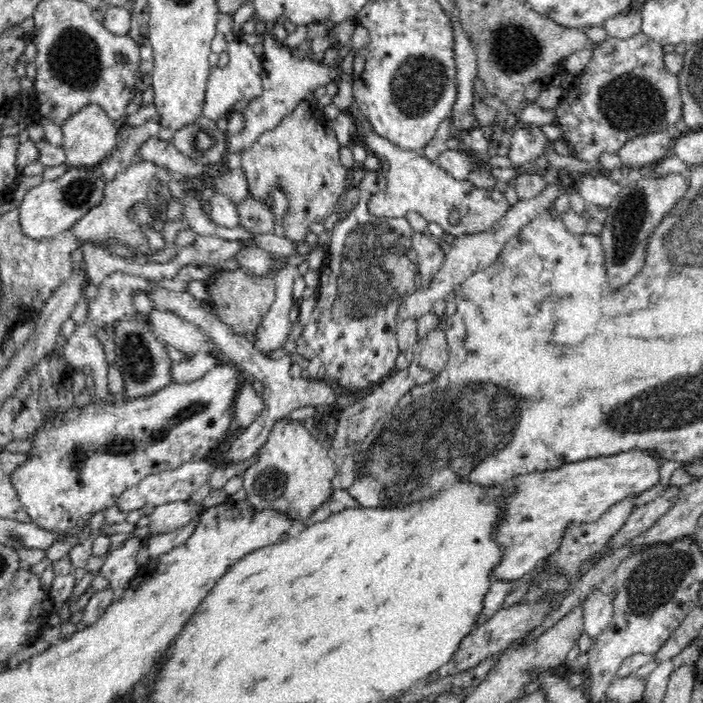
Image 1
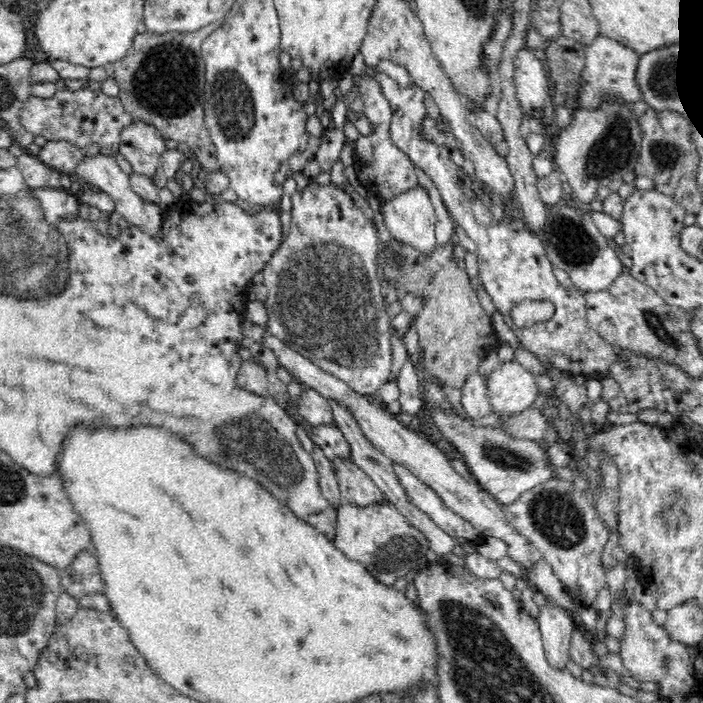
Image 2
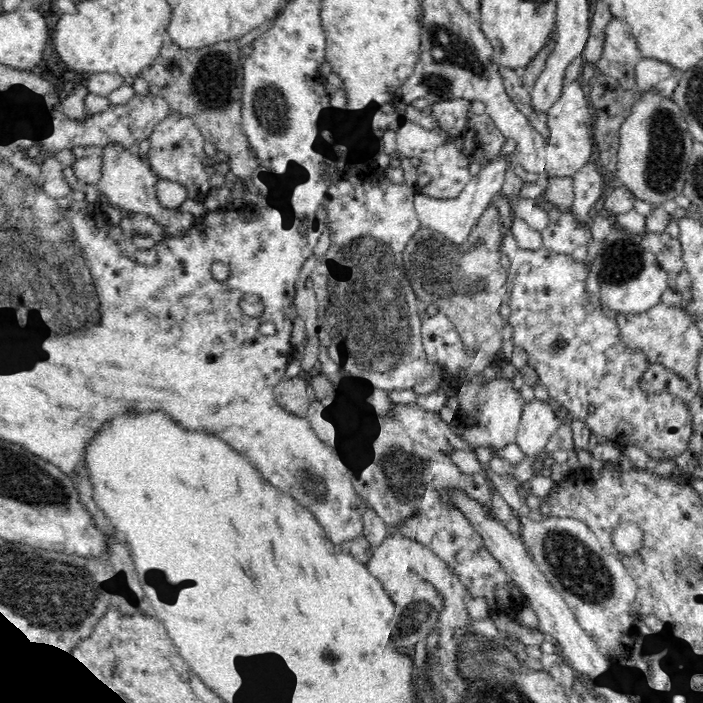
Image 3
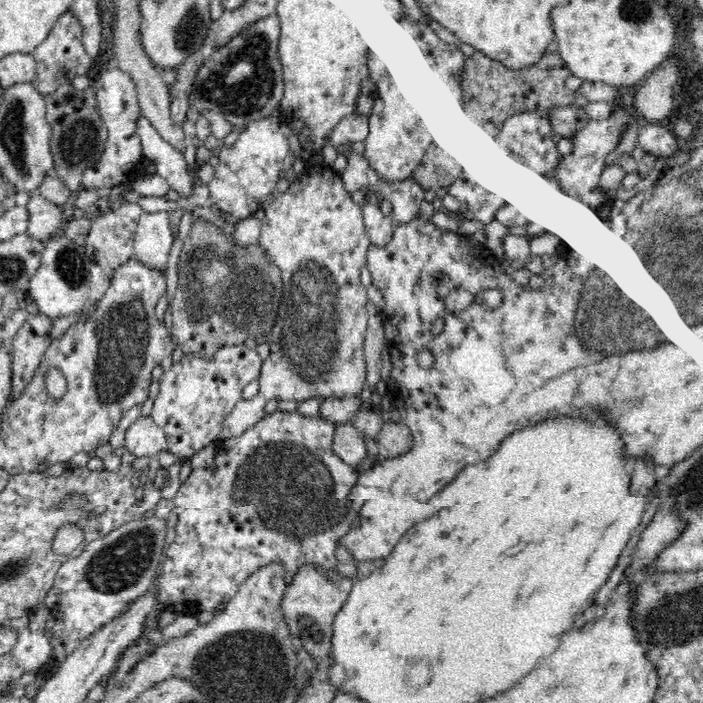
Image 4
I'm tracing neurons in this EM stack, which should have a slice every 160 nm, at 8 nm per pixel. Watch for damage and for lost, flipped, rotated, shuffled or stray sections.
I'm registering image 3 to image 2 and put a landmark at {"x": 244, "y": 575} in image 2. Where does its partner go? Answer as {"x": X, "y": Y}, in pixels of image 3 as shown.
{"x": 294, "y": 598}

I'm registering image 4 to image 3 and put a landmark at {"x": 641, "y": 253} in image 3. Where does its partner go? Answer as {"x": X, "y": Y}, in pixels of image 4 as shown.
{"x": 47, "y": 256}

